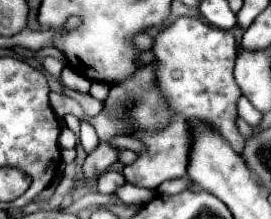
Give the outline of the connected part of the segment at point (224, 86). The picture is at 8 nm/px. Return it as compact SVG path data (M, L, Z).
M179 17L173 25L159 31L151 51L155 55L155 85L169 105L171 117L169 123L155 133L147 129L137 129L137 133L131 133L133 139L143 143L143 151L137 153L139 157L135 163L125 165L125 179L137 187L157 189L167 179L185 177L193 147L191 121L205 121L207 125L213 125L213 129L217 129L233 151L243 155L245 139L237 129L237 99L241 97L241 91L233 81L233 65L237 59L237 43L233 35L211 27L201 19Z

